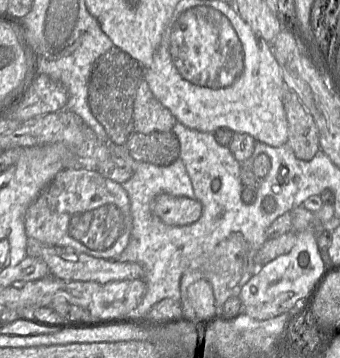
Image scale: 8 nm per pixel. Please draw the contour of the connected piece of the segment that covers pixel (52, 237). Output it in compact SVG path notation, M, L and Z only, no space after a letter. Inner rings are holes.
M65 169L59 172L28 207L24 222L29 239L36 239L46 245L73 248L106 260L114 260L123 252L132 232L130 200L121 184L85 169Z

